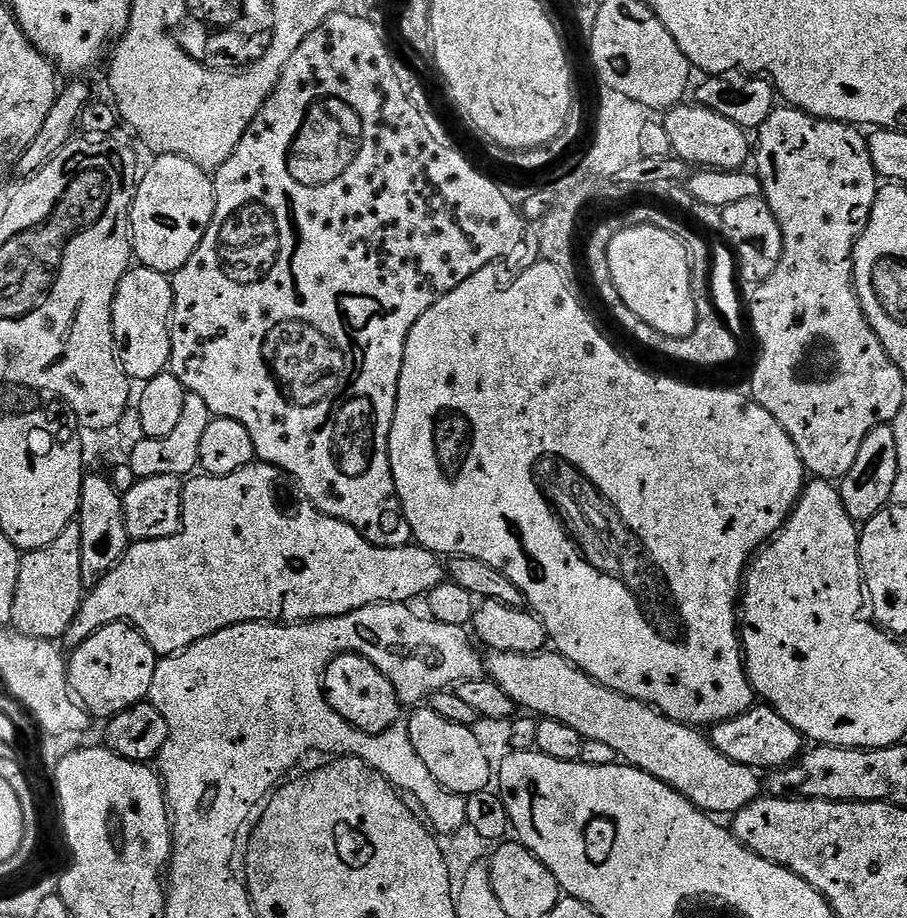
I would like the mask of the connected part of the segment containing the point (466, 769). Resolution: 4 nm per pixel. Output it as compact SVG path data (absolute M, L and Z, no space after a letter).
M430 706L417 707L412 713L406 731L414 746L414 754L422 758L426 770L438 778L443 788L467 798L476 792L485 791L491 785L488 784L491 780L493 783L494 764L488 761L483 742L472 733L473 729L469 725L450 722Z

